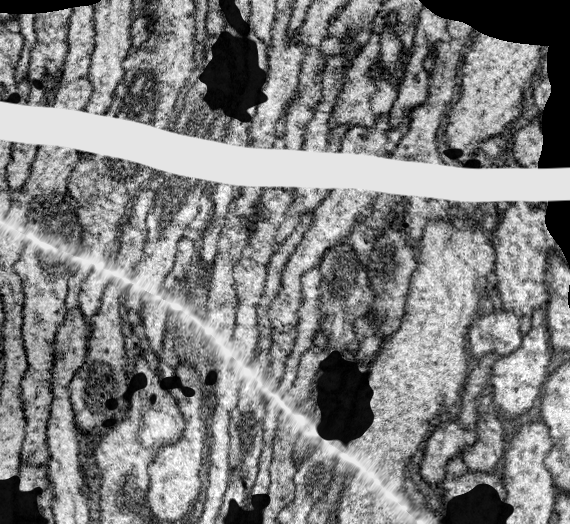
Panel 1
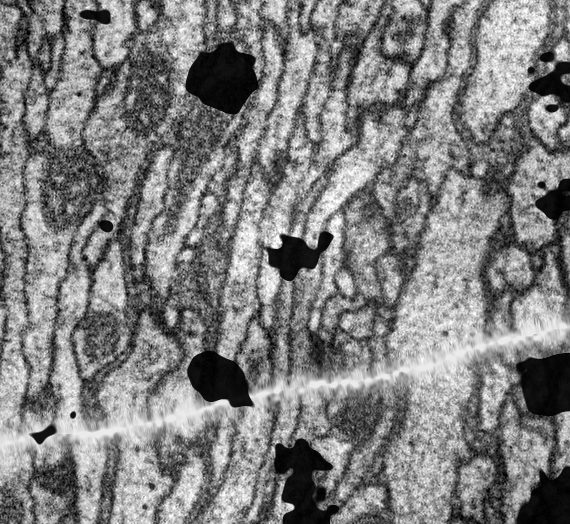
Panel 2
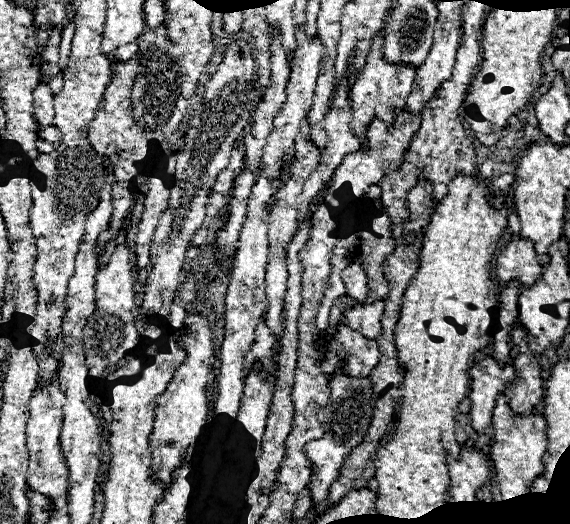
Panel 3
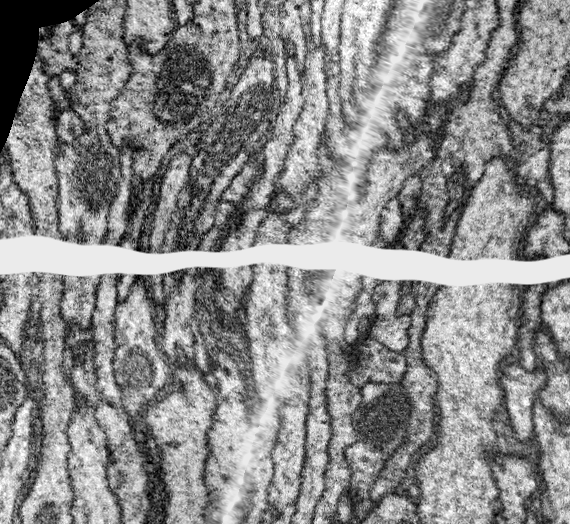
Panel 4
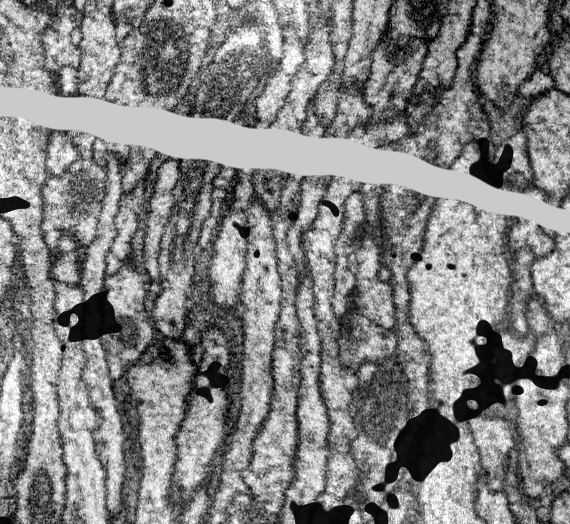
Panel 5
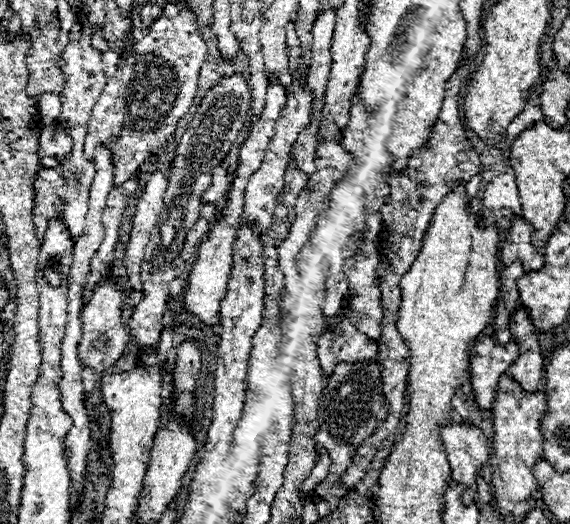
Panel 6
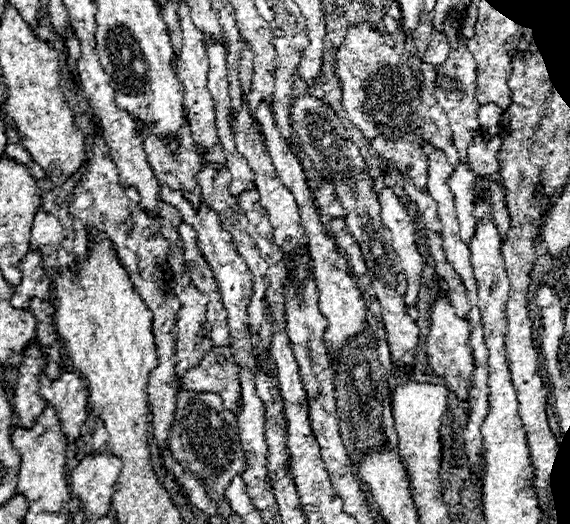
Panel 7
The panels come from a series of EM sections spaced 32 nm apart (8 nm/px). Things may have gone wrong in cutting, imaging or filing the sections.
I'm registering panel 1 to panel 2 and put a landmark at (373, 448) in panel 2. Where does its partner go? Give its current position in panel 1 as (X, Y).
(328, 508)

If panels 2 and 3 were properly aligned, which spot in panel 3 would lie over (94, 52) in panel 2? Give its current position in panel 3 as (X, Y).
(102, 50)

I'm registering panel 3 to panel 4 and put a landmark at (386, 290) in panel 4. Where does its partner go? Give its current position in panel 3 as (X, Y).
(355, 271)

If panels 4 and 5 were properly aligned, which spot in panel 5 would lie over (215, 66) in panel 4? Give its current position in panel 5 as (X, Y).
(191, 34)

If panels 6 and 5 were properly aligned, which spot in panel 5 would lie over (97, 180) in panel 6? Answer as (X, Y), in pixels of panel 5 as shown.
(107, 184)

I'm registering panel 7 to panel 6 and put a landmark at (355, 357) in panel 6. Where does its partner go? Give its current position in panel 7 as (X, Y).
(200, 390)

